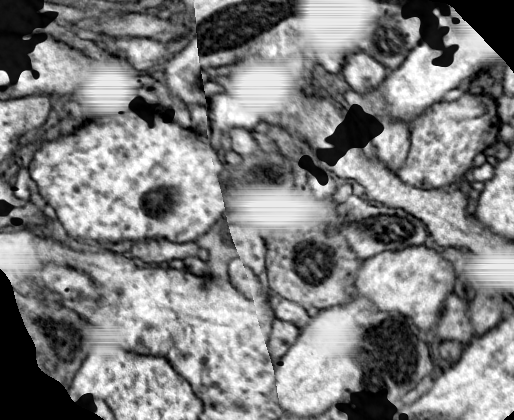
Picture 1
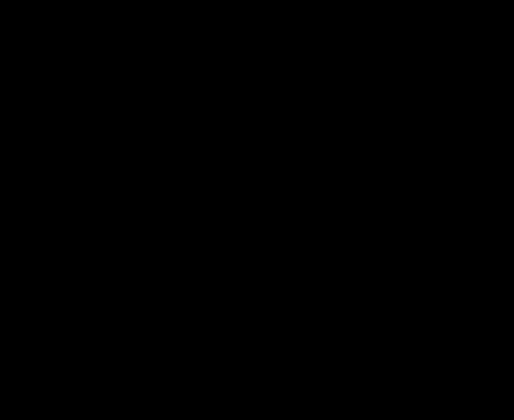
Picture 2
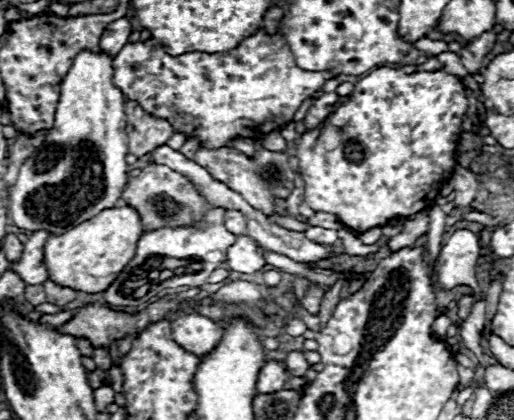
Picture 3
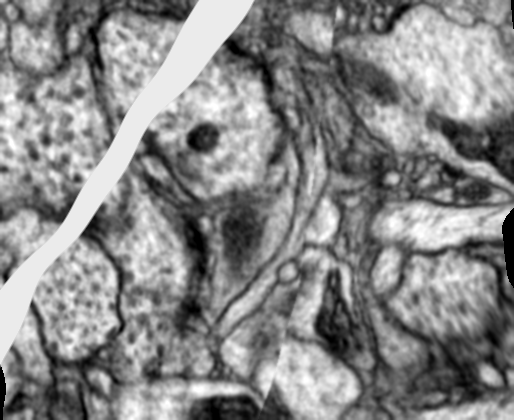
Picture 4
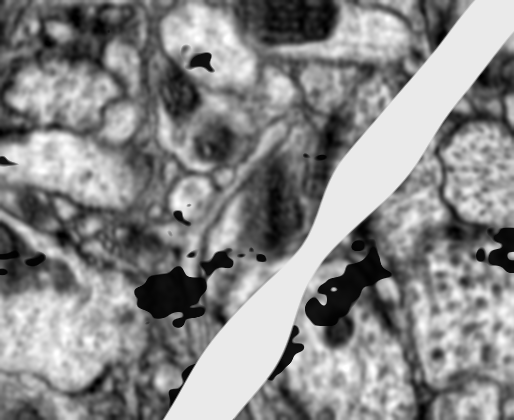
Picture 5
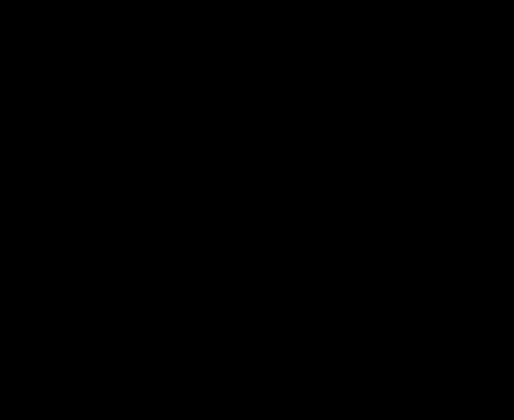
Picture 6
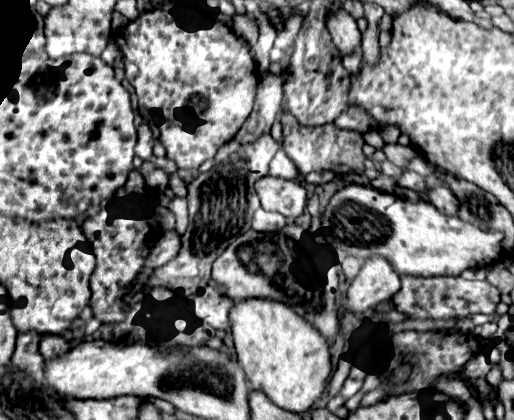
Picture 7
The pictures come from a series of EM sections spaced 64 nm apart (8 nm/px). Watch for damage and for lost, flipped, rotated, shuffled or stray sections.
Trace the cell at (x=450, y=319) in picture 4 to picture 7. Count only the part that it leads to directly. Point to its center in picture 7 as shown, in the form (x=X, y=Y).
(x=453, y=297)

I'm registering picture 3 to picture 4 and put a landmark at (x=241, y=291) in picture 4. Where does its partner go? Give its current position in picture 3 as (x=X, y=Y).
(x=216, y=176)

